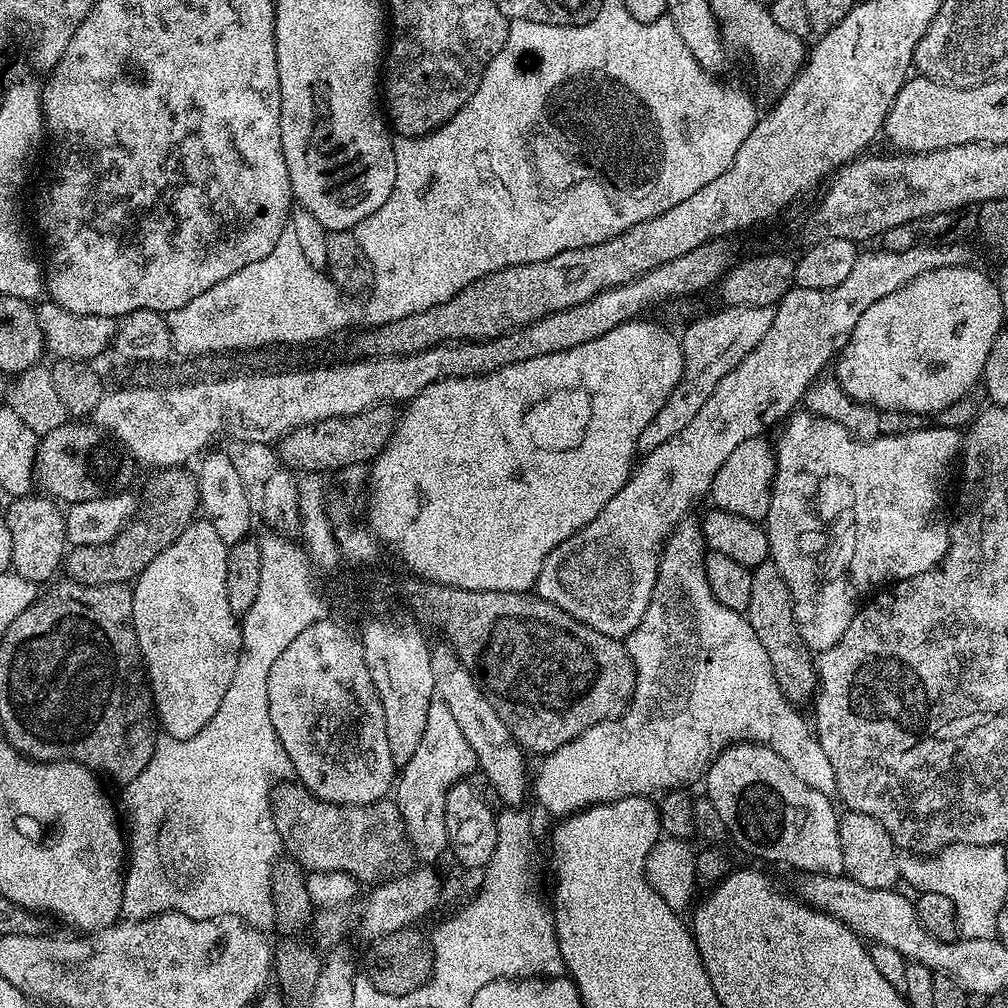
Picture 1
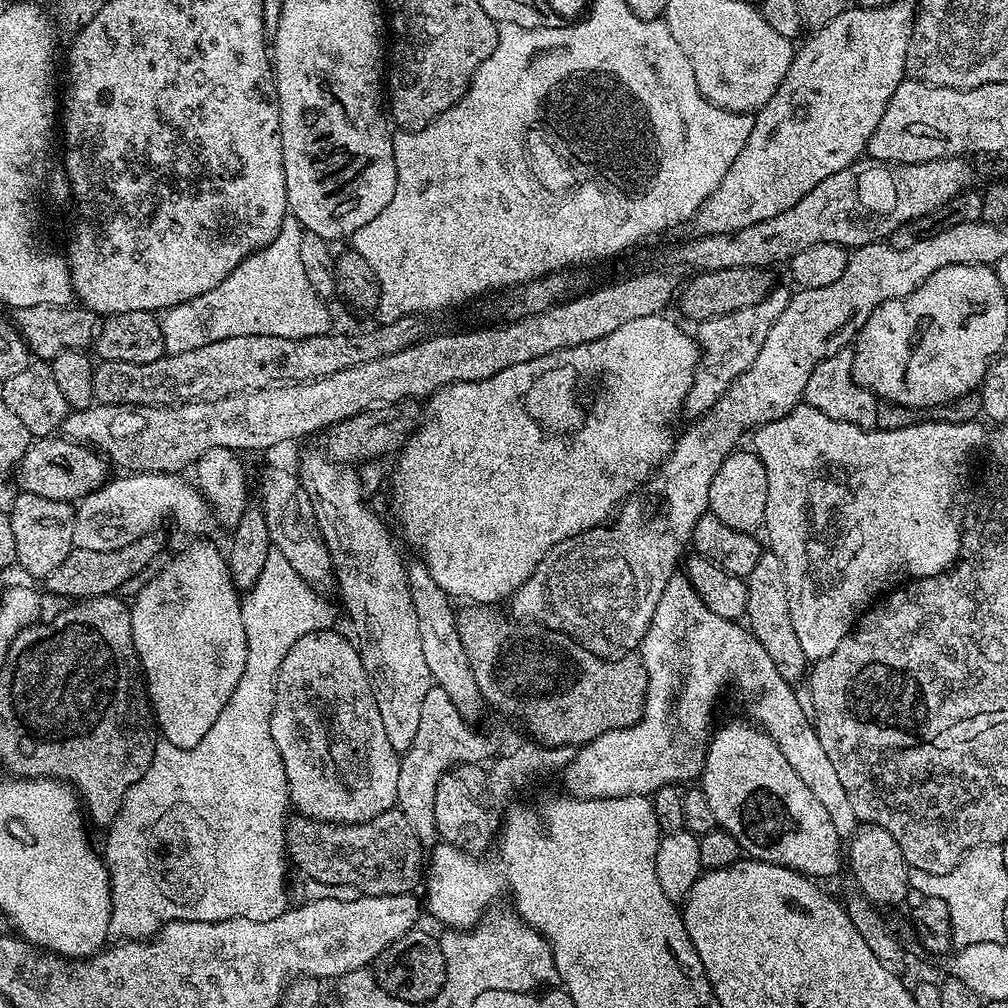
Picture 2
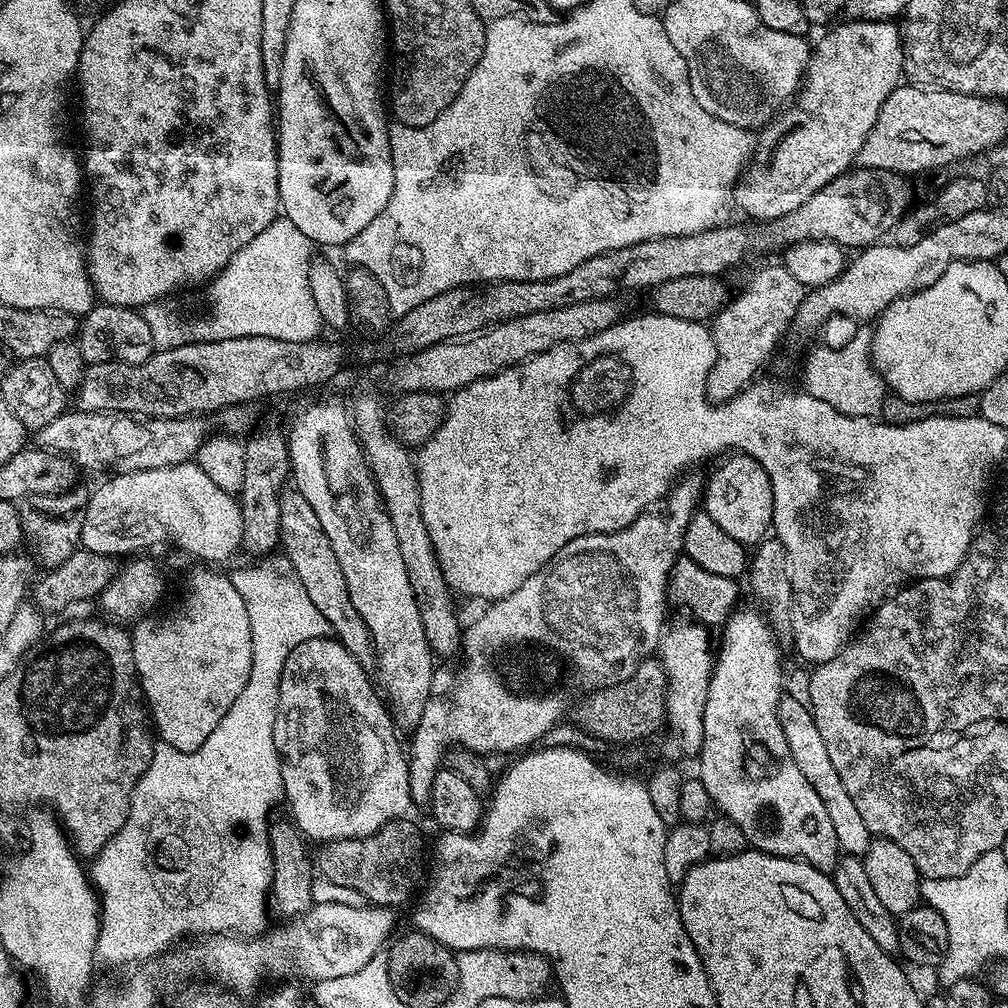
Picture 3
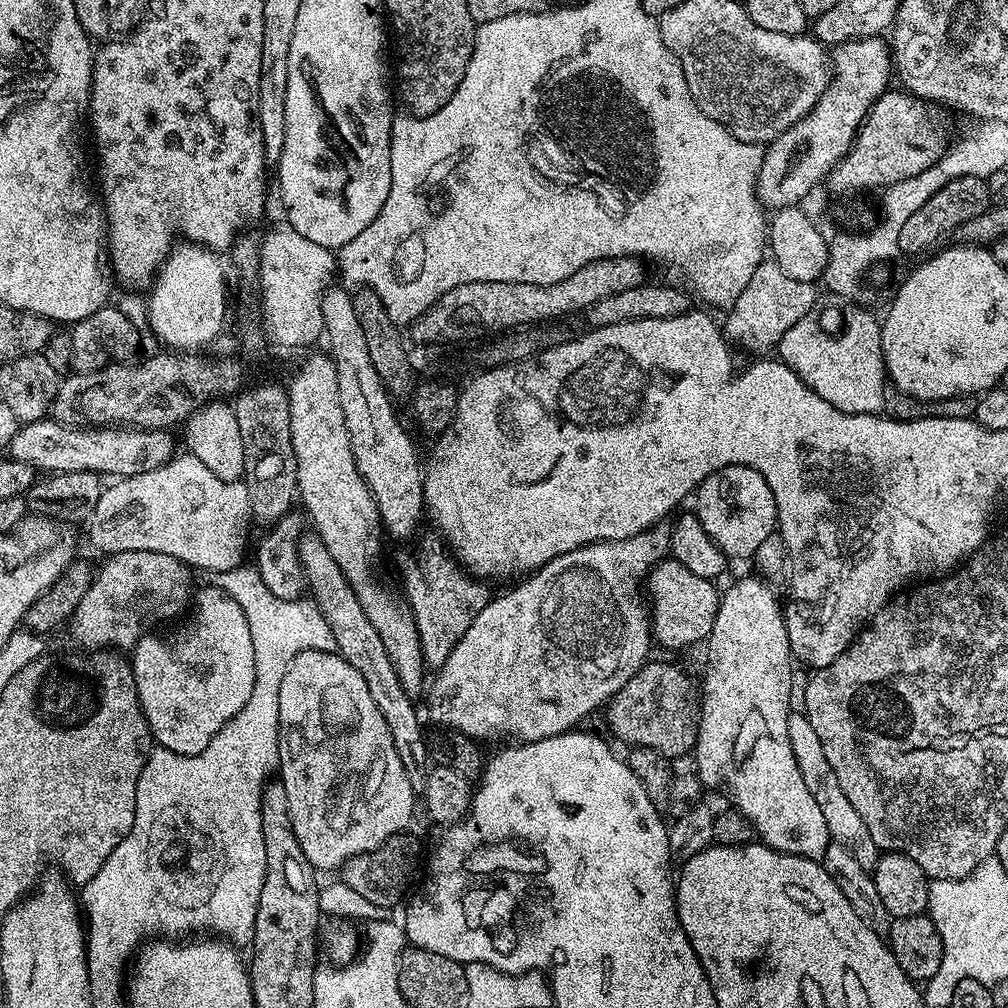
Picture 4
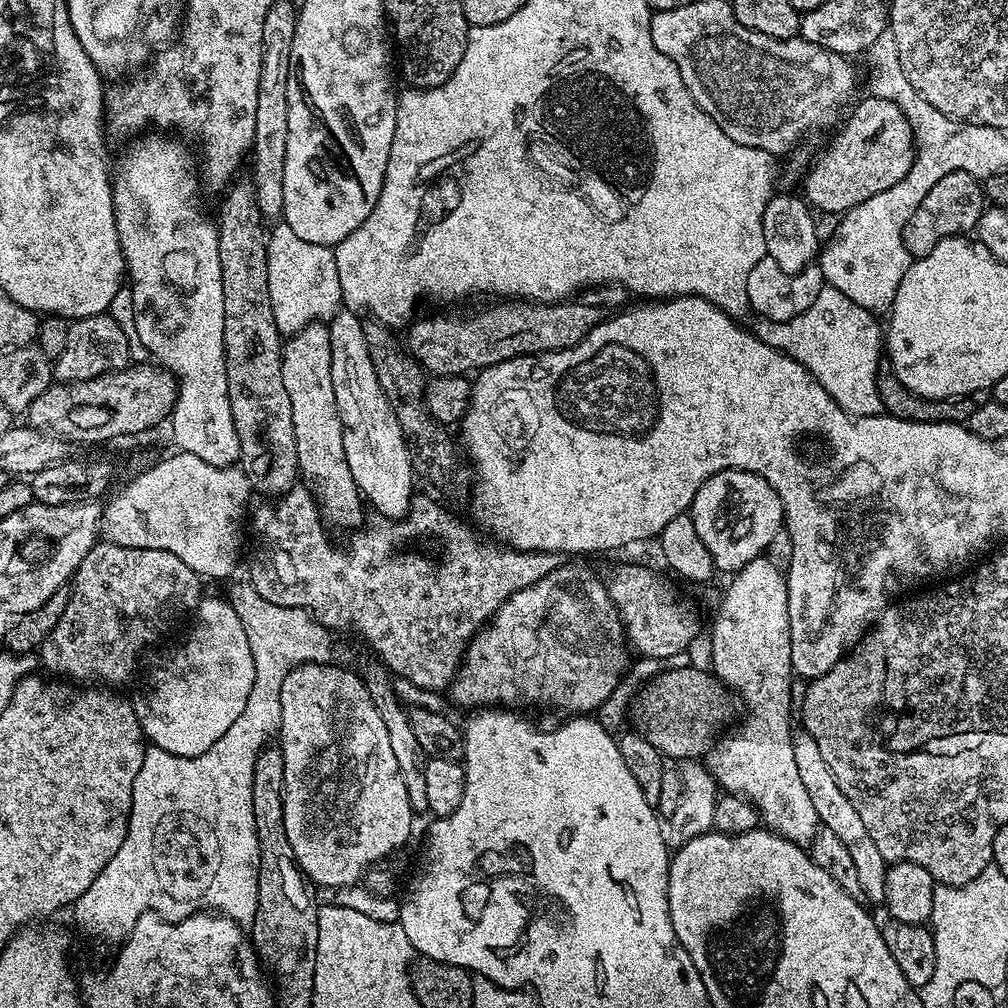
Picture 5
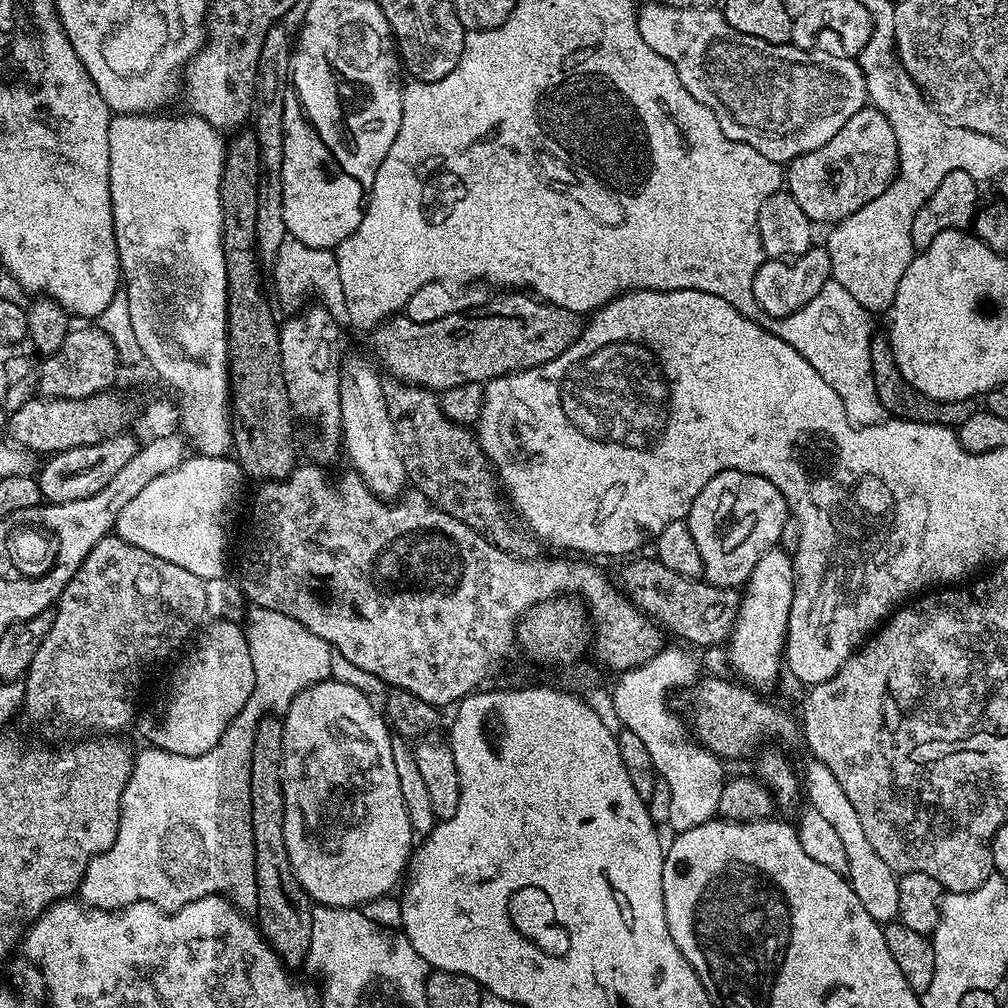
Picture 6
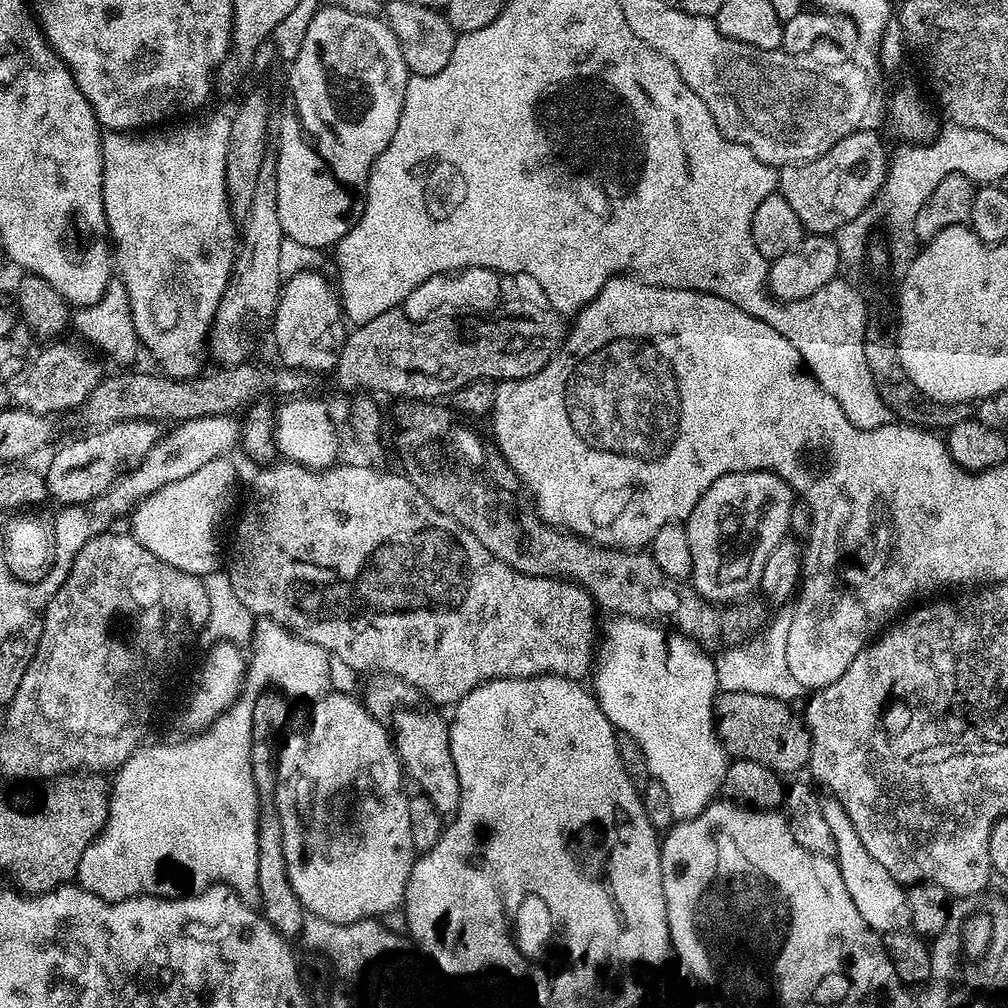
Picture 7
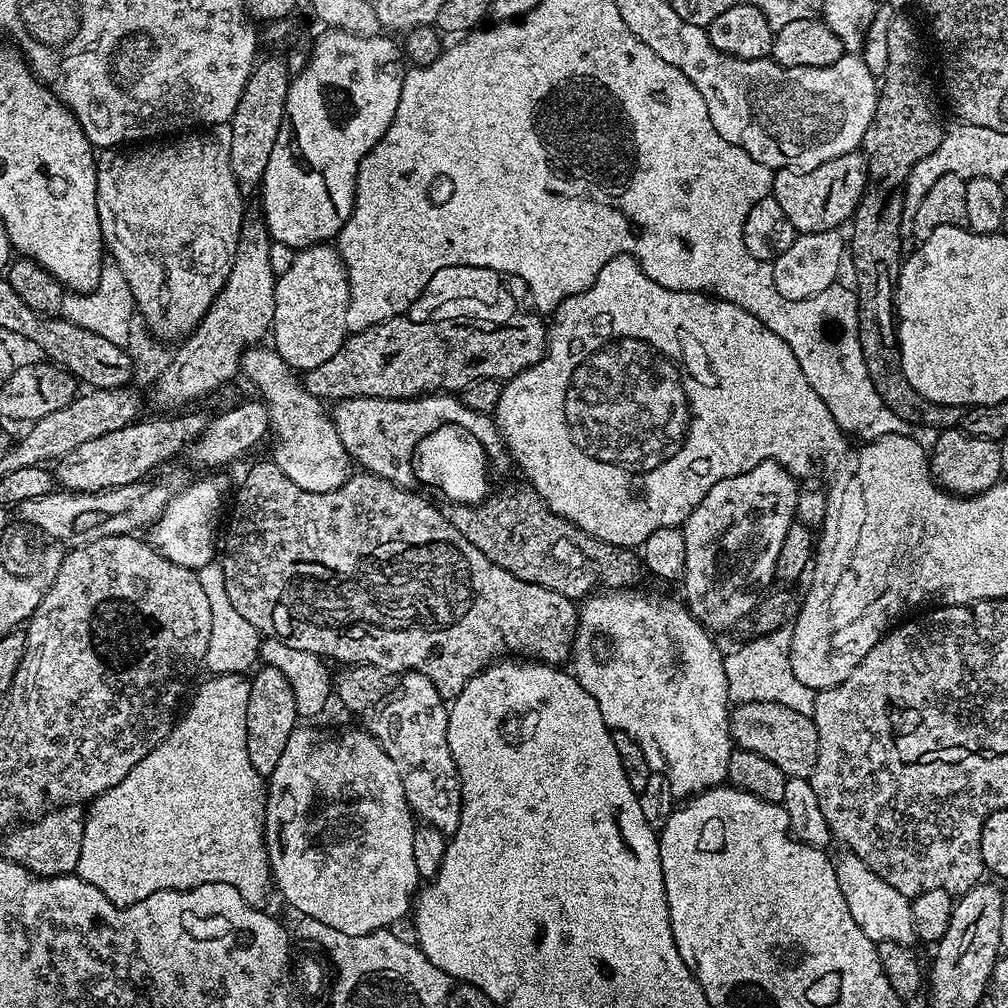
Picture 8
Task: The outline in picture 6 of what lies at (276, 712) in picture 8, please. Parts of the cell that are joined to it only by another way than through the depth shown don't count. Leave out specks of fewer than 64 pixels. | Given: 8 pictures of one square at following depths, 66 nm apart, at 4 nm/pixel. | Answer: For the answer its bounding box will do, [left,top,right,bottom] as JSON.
[250,715,313,965]

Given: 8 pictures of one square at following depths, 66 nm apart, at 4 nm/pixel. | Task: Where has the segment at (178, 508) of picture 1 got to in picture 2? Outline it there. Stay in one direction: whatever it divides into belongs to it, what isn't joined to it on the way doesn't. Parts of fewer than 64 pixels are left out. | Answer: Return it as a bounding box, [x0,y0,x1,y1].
[46,535,160,601]

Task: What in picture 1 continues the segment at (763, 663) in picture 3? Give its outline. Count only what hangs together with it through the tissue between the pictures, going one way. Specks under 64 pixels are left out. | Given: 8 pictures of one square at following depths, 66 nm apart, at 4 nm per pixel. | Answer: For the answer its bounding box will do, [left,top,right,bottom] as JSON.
[706,744,843,876]

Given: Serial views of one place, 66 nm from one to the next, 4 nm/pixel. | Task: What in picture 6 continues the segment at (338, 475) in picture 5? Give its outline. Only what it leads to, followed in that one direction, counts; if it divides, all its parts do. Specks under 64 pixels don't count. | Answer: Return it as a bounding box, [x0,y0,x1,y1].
[280,306,342,466]

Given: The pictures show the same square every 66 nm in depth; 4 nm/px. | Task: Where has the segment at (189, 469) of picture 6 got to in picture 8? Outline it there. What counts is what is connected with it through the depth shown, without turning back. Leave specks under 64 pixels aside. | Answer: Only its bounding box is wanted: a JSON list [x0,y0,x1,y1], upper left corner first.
[150,480,224,570]

